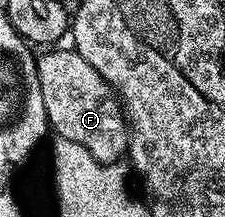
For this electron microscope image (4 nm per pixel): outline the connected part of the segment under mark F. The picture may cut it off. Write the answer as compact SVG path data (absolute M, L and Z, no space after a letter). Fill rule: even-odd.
M52 48L49 54L36 58L36 75L42 88L42 104L46 104L46 116L51 133L56 138L74 140L94 160L105 164L112 164L116 158L125 153L128 148L130 133L125 115L118 105L117 99L110 96L110 87L100 73L75 48L58 50ZM109 94L109 98L108 98Z

